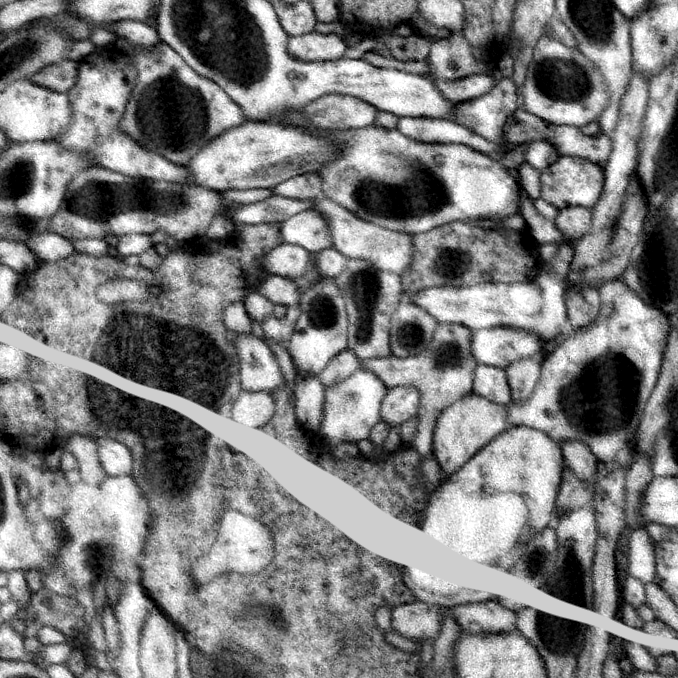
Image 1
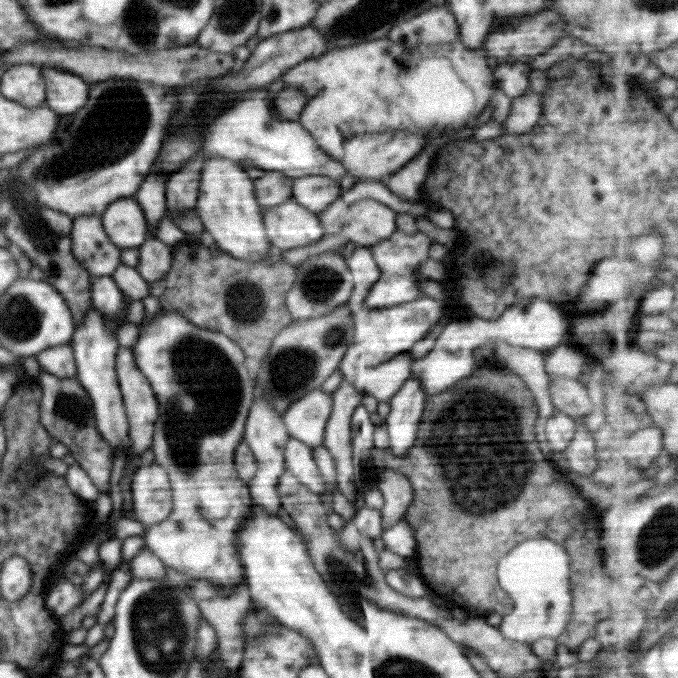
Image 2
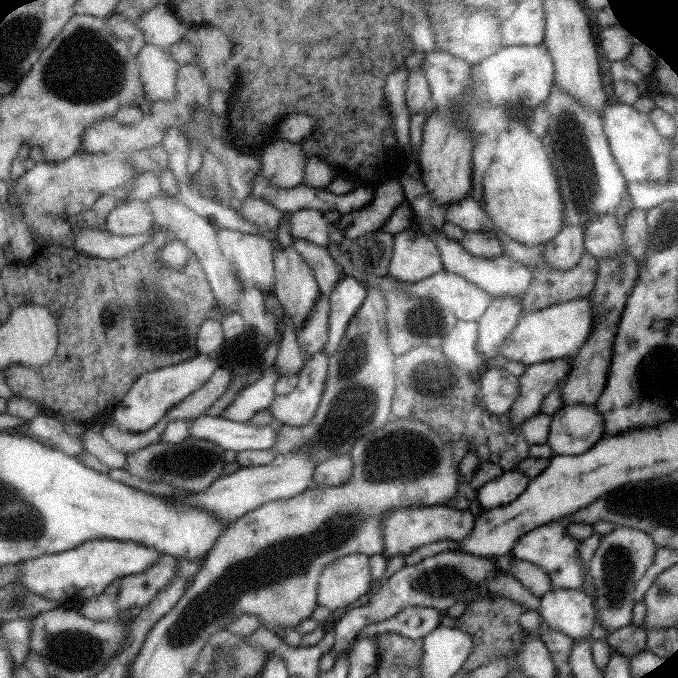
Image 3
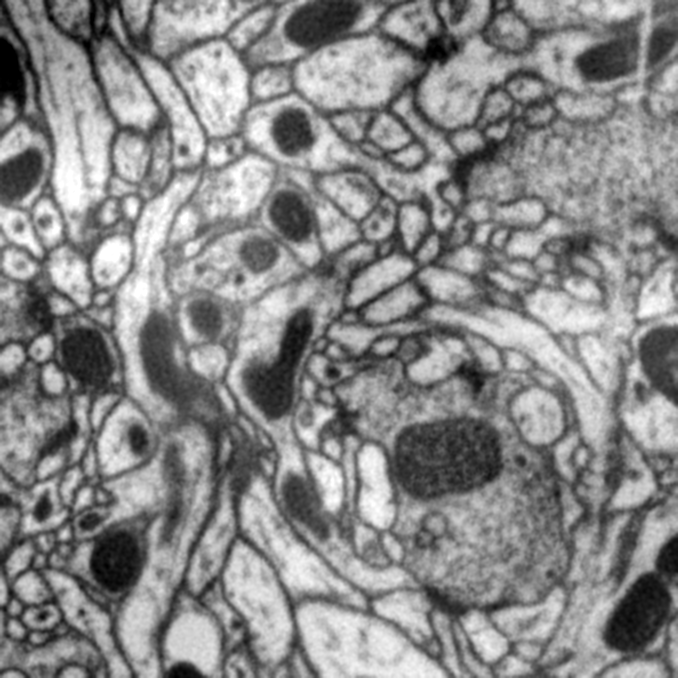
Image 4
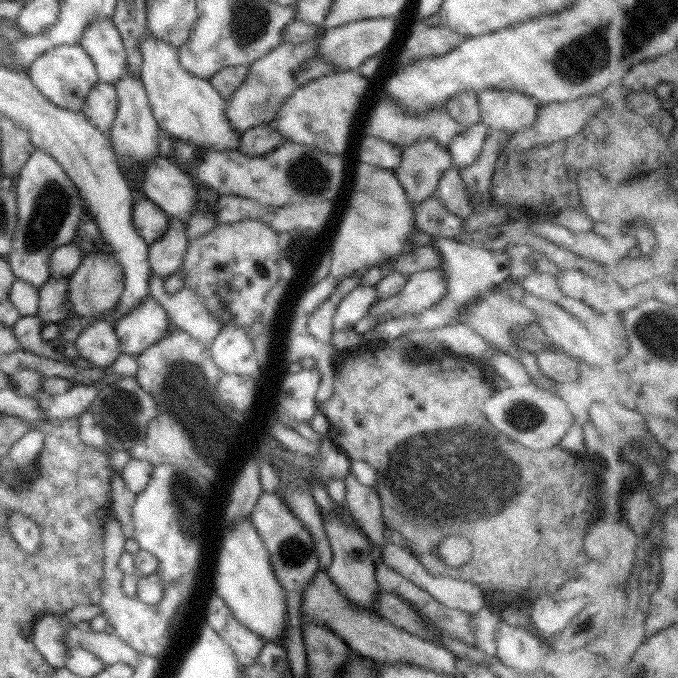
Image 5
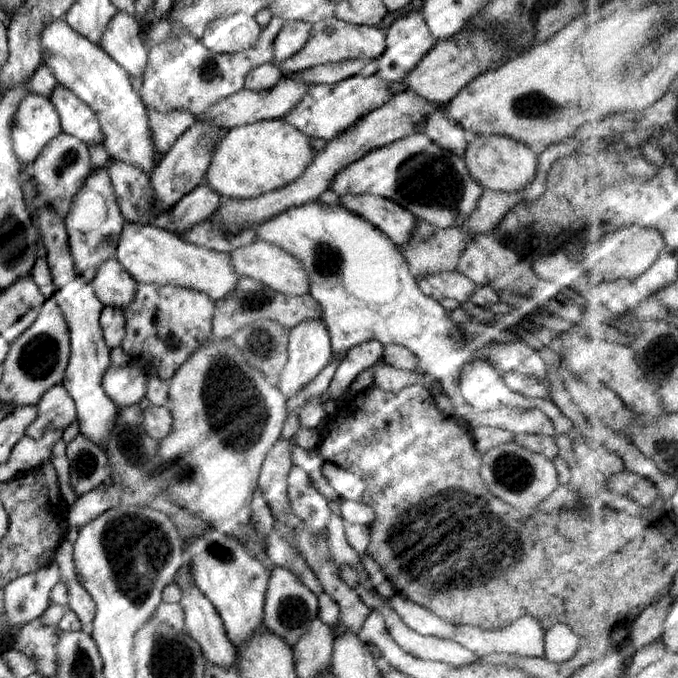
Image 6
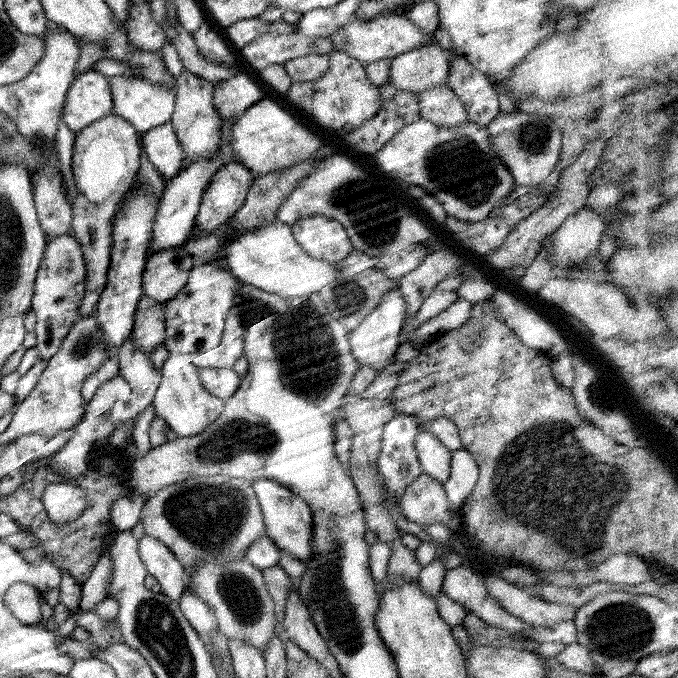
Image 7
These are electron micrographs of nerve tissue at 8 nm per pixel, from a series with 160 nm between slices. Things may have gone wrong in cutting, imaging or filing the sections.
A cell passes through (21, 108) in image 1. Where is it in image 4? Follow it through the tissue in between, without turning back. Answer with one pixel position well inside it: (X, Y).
(250, 585)

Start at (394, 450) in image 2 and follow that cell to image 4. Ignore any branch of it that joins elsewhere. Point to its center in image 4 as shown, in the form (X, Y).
(376, 502)

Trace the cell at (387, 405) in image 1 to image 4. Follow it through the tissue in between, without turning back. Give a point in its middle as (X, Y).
(354, 194)

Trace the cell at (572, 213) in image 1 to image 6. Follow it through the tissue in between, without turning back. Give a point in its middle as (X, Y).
(112, 286)

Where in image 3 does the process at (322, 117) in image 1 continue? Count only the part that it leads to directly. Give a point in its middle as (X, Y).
(341, 582)

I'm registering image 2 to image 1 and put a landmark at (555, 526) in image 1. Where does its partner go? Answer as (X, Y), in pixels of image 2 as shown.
(377, 37)

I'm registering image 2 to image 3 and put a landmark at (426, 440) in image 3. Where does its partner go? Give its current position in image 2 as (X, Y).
(207, 347)

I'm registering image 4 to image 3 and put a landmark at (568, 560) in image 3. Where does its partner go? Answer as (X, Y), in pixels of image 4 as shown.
(23, 229)

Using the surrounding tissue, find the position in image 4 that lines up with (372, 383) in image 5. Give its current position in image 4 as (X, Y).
(389, 371)

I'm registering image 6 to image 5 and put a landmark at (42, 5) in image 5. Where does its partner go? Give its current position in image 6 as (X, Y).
(3, 54)

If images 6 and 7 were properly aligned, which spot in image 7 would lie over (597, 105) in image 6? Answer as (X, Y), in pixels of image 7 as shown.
(612, 81)

